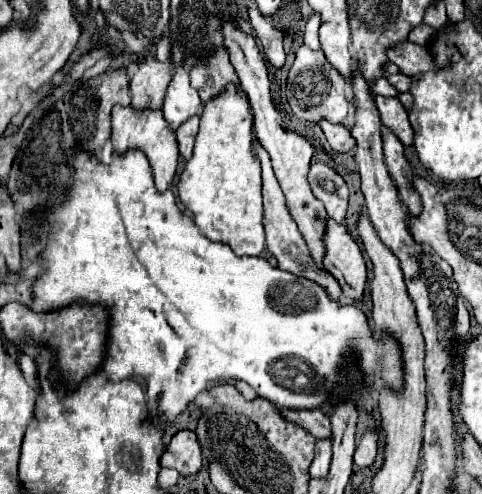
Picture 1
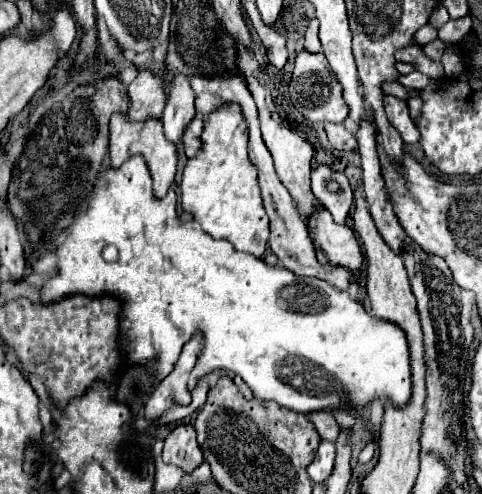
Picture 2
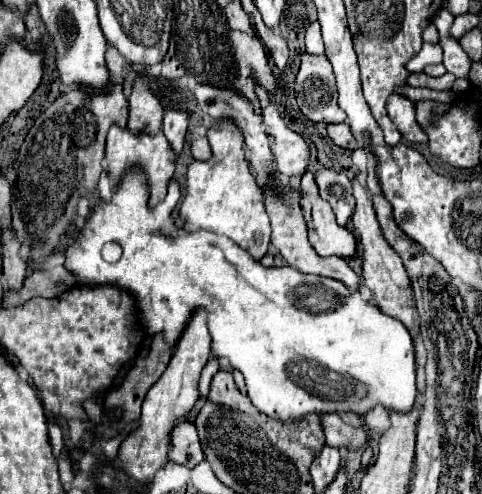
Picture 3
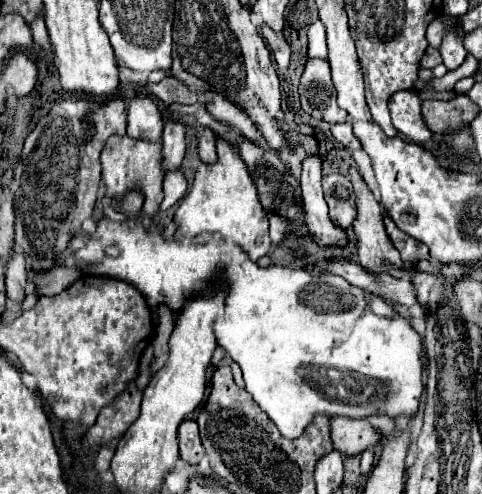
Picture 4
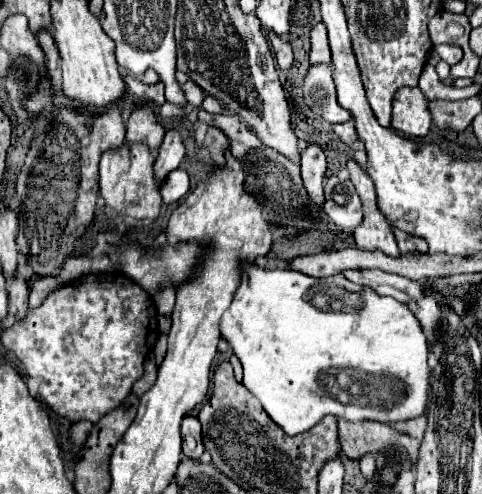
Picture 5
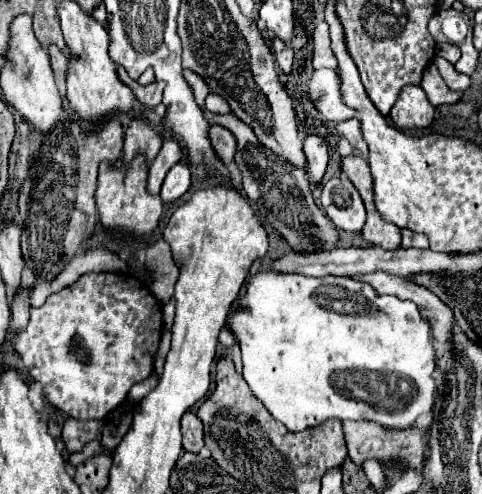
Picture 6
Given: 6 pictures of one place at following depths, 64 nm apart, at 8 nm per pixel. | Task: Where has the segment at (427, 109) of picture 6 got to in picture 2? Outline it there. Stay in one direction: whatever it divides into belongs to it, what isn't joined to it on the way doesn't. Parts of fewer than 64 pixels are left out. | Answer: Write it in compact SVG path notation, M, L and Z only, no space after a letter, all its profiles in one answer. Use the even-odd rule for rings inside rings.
M384 96L384 110L386 110L388 122L400 132L406 144L414 144L420 140L420 132L416 132L416 126L408 114L408 106L404 100L398 100L394 96Z

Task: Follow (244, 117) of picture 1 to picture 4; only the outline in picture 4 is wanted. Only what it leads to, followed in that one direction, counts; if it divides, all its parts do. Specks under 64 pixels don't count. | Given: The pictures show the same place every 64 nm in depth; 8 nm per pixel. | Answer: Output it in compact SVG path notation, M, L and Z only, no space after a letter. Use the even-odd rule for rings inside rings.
M218 136L216 152L216 164L200 164L196 168L190 194L182 200L174 214L174 222L178 224L176 238L192 238L202 232L220 232L238 246L242 246L252 260L258 260L270 252L272 244L268 236L266 212L258 200L256 186L234 144Z

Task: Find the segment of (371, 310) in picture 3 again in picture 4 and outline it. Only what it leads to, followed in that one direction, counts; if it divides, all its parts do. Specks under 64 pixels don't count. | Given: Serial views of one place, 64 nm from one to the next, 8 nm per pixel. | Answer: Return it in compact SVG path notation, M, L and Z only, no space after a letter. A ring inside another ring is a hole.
M168 172L166 180L164 180L164 200L160 204L160 210L168 210L170 206L174 206L186 192L188 184L186 178L182 176L182 172ZM138 190L120 196L112 208L124 214L124 220L116 222L102 218L96 232L88 238L82 250L74 254L74 262L80 270L96 276L108 276L136 286L148 300L152 308L152 320L158 324L158 308L168 306L172 316L182 310L184 300L192 296L204 296L214 286L226 286L228 294L224 298L224 314L214 320L214 334L220 348L242 368L248 394L254 402L272 418L280 428L282 436L296 438L312 422L316 414L326 416L348 416L348 418L368 418L374 414L388 414L396 418L400 414L414 416L418 412L418 400L424 392L422 386L422 362L420 362L420 336L412 328L410 320L400 316L392 304L384 302L380 296L366 296L364 290L348 284L340 276L332 274L310 274L306 270L268 266L262 268L248 258L248 254L222 234L198 234L194 238L166 240L162 236L164 228L152 224L144 228L142 212L144 196ZM116 244L120 248L118 258L104 256L104 248Z

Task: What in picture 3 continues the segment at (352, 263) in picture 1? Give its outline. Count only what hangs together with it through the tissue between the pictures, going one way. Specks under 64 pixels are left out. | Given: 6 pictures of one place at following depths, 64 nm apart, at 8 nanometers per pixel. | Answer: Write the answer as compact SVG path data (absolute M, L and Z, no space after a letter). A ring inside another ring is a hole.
M306 172L302 180L302 196L300 206L308 224L310 244L320 258L338 256L338 258L354 258L356 256L356 236L346 226L338 226L330 206L320 200L316 192L314 174Z

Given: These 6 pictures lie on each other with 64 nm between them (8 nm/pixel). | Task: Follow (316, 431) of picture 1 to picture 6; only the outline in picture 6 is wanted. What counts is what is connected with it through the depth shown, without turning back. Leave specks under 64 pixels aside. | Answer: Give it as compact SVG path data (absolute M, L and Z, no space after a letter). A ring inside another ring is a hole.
M344 420L342 422L344 430L344 440L348 448L348 456L352 458L354 464L362 466L364 460L374 458L378 462L394 462L400 460L404 468L412 468L416 472L422 470L424 458L428 454L428 444L426 444L426 430L416 430L416 428L406 428L406 430L388 430L376 422L354 422L354 420Z

